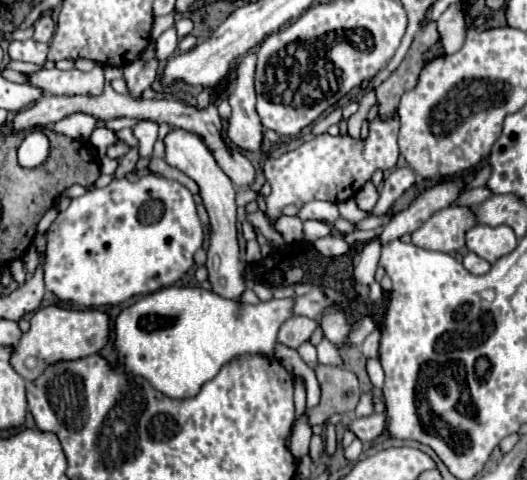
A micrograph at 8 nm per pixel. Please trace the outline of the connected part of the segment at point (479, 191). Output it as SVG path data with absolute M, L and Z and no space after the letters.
M474 188L474 190L468 190L468 192L464 192L458 200L456 200L456 204L464 204L464 206L478 206L478 204L482 204L482 202L486 202L488 198L492 196L492 190L488 190L488 188Z

